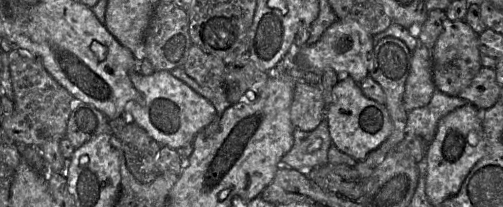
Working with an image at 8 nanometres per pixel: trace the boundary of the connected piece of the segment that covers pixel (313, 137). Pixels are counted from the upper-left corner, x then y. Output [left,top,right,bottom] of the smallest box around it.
[281,118,332,172]

